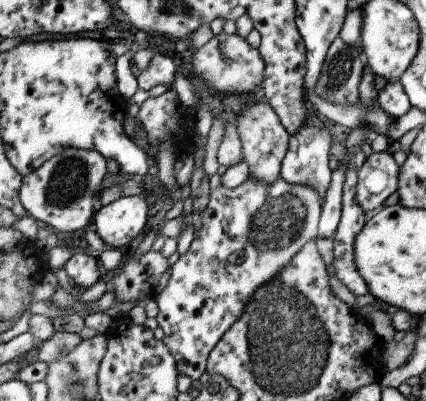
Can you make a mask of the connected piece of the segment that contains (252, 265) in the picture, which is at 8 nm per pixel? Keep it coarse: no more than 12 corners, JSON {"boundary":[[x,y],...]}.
{"boundary":[[209,177],[155,296],[179,374],[318,236],[312,186]]}

